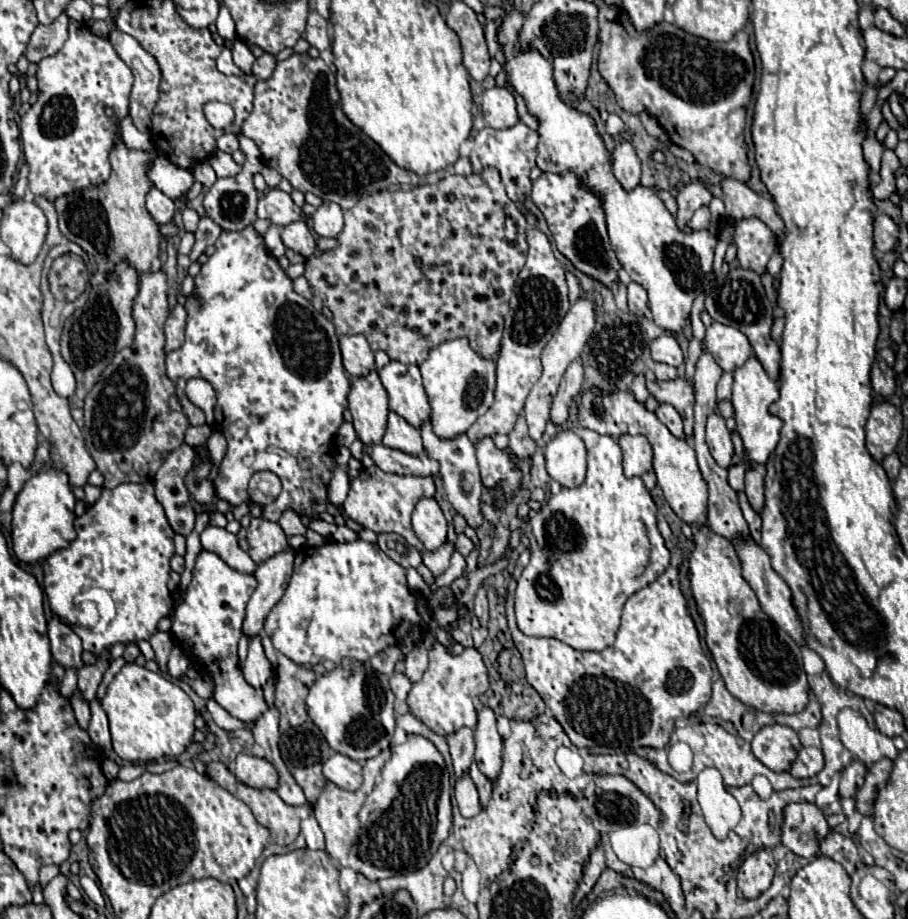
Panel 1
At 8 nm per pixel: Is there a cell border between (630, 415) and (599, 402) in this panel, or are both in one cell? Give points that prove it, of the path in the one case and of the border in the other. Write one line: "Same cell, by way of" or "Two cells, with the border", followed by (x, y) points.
Same cell, by way of (622, 413), (605, 415)

